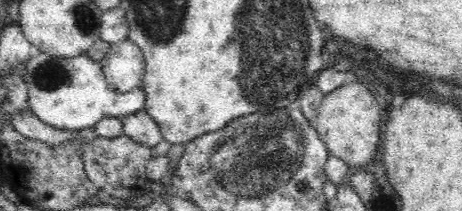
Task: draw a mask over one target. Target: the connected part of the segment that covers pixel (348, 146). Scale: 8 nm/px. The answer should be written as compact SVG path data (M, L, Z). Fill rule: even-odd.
M346 82L325 96L314 127L329 152L336 158L341 158L354 170L374 162L380 142L380 122L384 121L384 117L376 98L366 90L366 86L362 86L360 82Z

